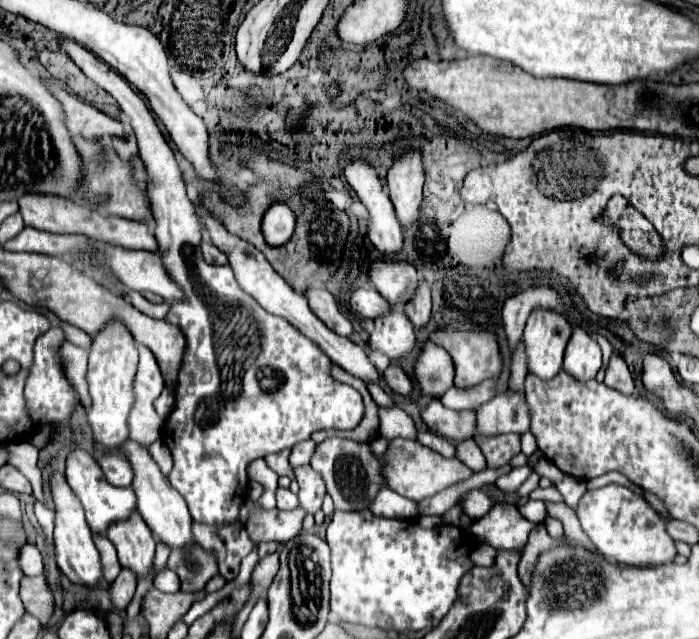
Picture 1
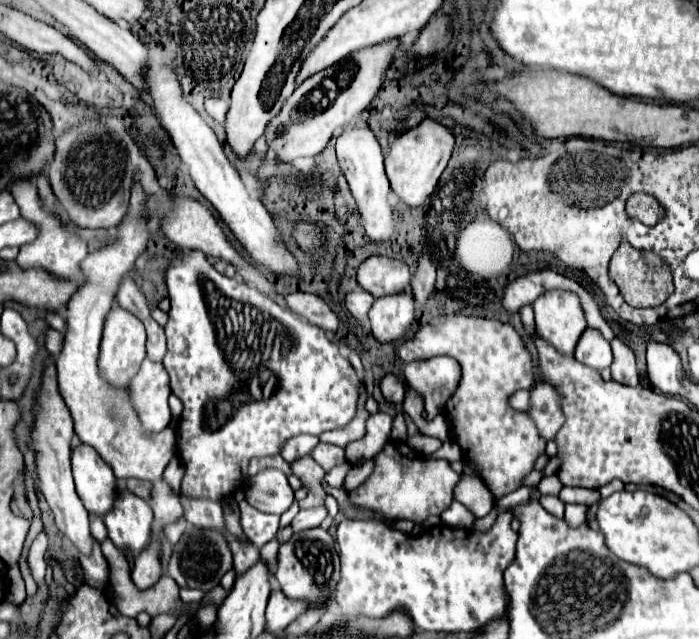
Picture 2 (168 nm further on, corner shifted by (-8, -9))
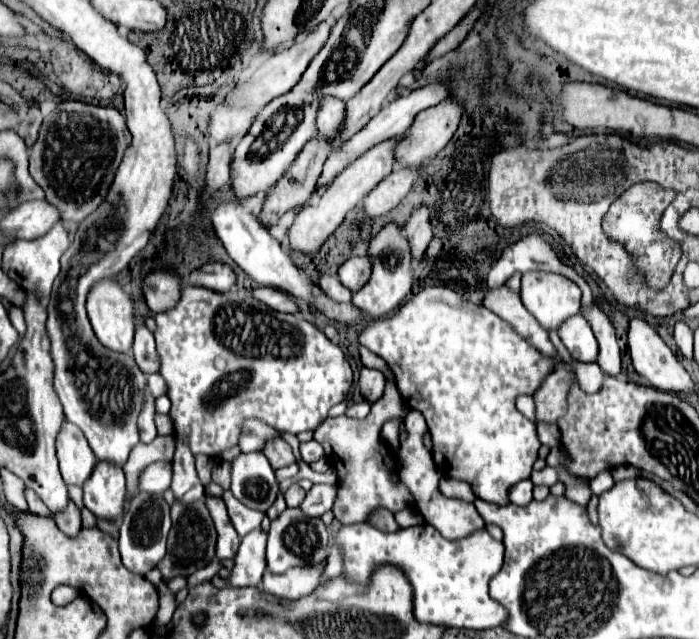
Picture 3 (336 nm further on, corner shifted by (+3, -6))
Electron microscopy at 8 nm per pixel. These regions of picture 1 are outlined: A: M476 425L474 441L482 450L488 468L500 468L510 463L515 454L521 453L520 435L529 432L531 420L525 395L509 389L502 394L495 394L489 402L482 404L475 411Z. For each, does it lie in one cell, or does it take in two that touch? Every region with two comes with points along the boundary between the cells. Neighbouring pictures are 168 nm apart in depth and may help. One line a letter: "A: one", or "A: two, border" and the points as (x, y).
A: two, border (519, 435), (511, 432), (475, 437)

